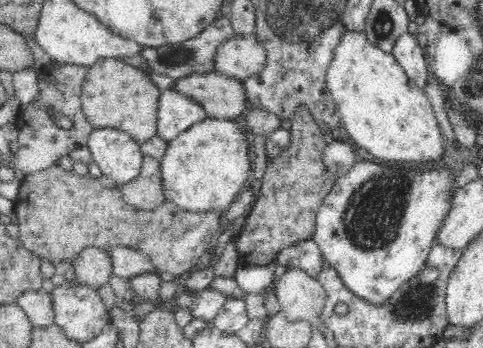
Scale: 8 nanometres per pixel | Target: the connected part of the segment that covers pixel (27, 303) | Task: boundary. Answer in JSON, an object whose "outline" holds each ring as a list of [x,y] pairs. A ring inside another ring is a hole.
{"outline":[[[38,289],[21,295],[16,302],[26,312],[34,327],[42,328],[55,324],[55,307],[51,293]]]}

